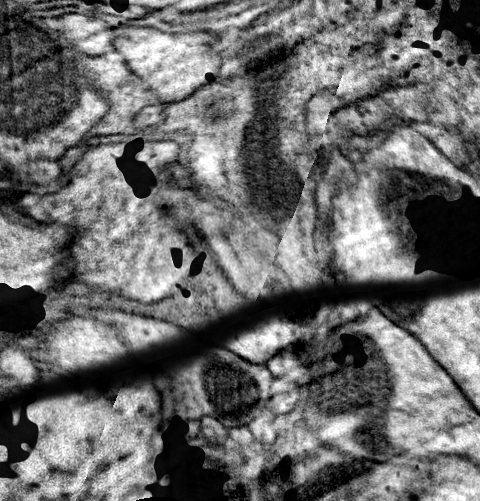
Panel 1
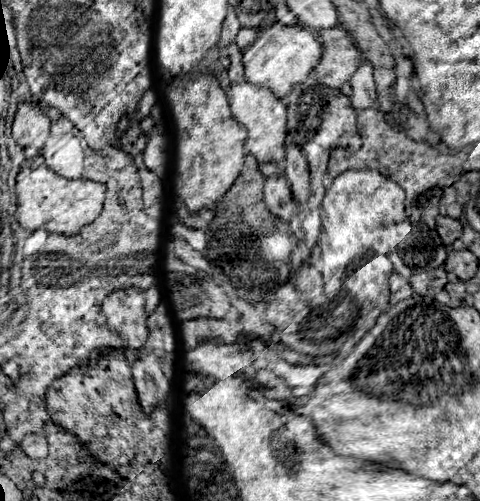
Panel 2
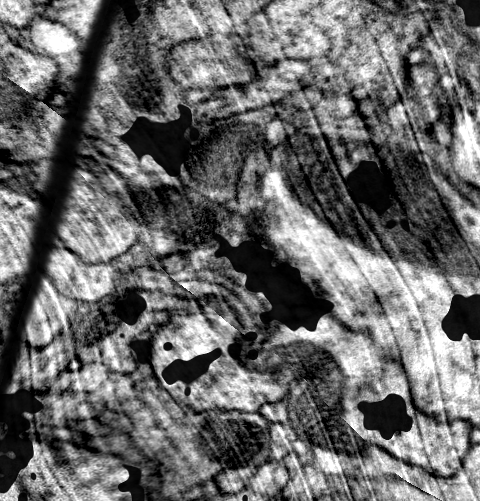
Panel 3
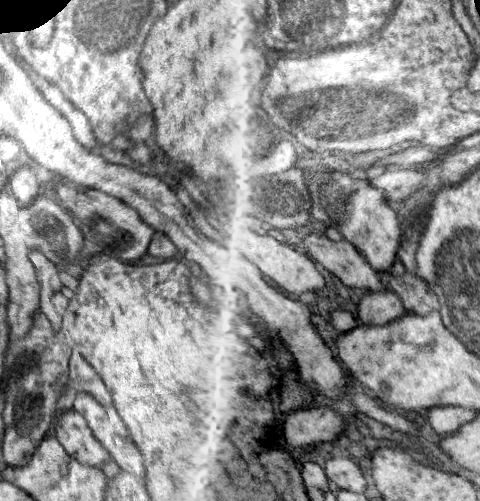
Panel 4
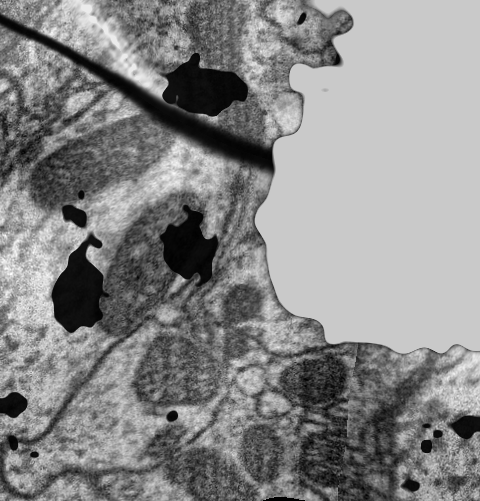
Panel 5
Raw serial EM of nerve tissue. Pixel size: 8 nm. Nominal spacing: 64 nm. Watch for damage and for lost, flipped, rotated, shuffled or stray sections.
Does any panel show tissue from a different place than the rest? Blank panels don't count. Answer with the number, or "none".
4

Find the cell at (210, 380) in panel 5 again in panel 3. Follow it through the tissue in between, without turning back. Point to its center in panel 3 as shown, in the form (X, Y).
(327, 386)

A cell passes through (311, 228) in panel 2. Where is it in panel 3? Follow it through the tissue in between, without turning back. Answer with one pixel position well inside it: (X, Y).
(171, 263)

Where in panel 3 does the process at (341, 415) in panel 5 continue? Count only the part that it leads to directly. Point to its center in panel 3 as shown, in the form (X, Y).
(233, 479)

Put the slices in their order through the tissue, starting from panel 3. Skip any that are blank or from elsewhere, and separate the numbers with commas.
3, 2, 1, 5

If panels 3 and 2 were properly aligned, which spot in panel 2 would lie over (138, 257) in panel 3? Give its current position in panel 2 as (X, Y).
(246, 186)

